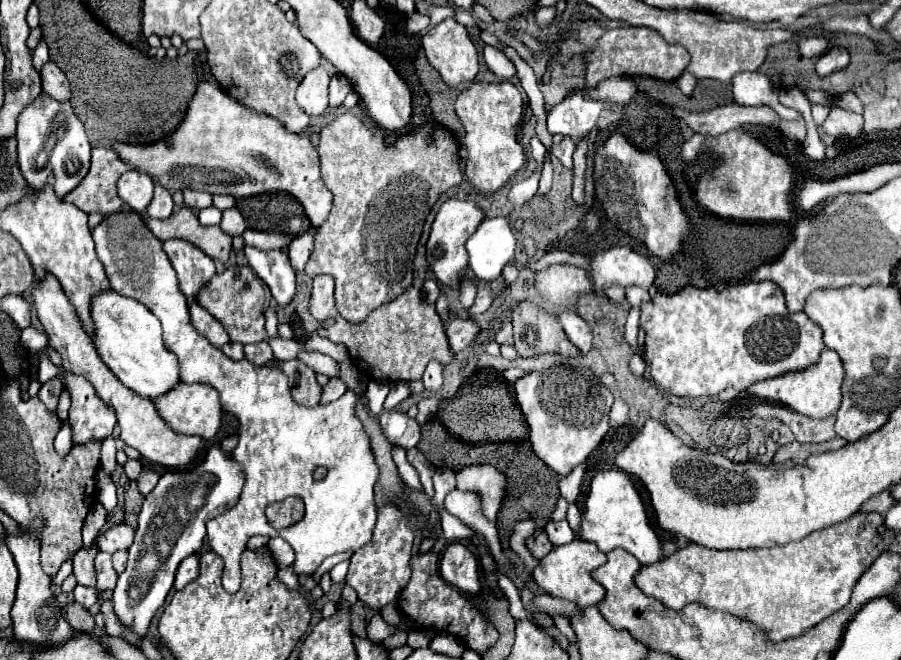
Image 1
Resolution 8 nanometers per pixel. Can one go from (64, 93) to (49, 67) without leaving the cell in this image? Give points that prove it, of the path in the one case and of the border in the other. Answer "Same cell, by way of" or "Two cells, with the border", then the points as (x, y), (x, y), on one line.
Same cell, by way of (61, 91), (49, 76)

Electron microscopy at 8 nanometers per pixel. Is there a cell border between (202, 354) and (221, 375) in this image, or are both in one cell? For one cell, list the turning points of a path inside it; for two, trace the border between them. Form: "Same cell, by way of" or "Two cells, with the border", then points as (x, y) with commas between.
Same cell, by way of (208, 365)

